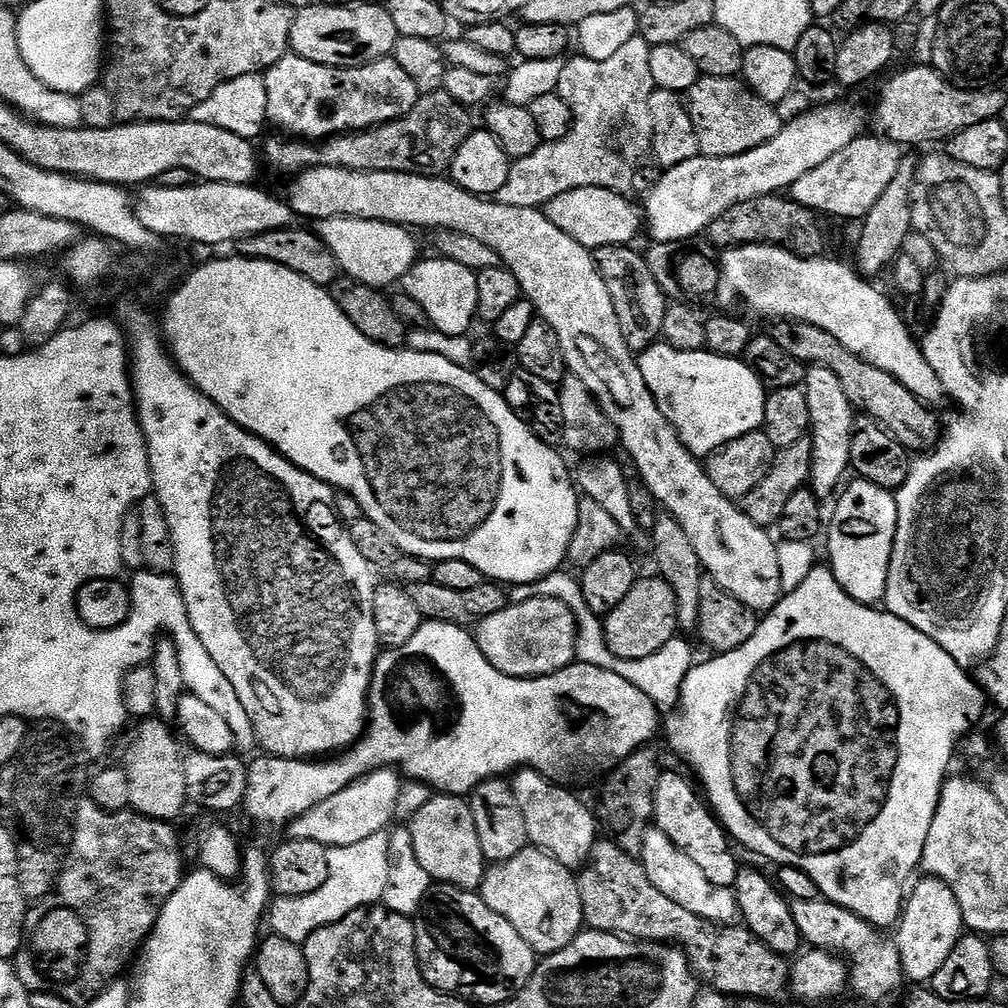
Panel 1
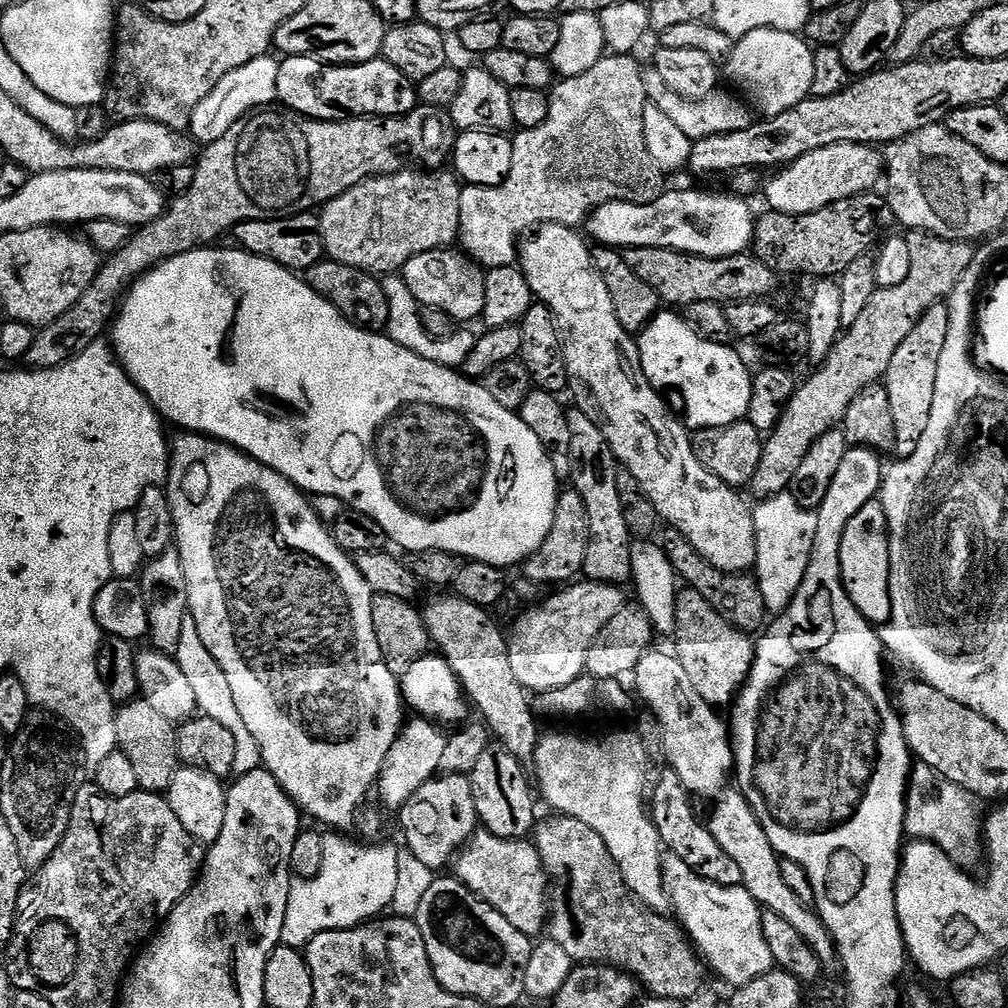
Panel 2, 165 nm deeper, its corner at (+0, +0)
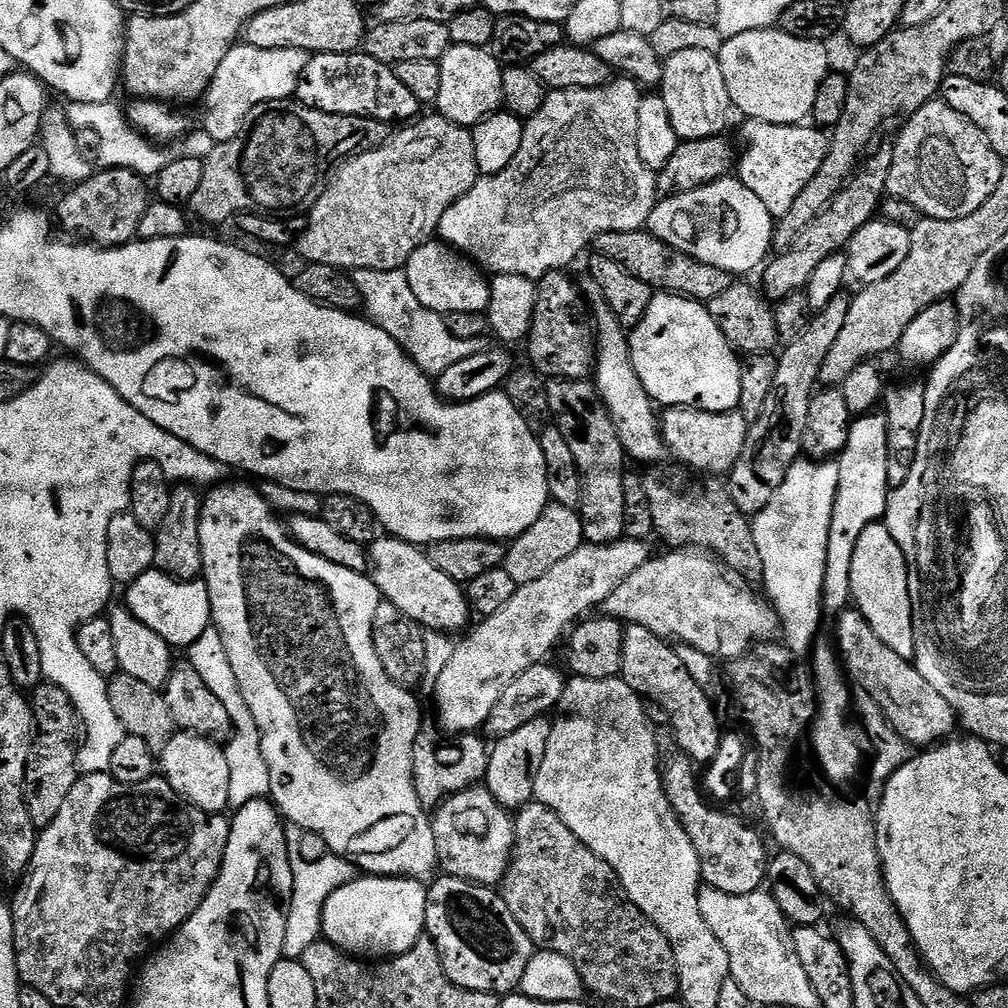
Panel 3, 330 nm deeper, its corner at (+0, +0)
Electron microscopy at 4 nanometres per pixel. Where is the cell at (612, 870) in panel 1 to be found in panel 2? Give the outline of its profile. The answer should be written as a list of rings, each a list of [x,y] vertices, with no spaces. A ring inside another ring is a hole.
[[[552,814],[549,817],[549,820],[541,819],[537,823],[534,843],[544,864],[544,871],[548,873],[552,891],[550,900],[555,905],[548,913],[546,925],[550,939],[562,946],[562,950],[566,950],[566,954],[570,954],[570,958],[577,965],[607,964],[609,968],[627,972],[643,987],[645,984],[653,997],[678,999],[683,1002],[691,1000],[701,991],[700,983],[704,980],[706,968],[682,931],[681,925],[675,919],[645,907],[632,895],[628,883],[612,863],[612,856],[606,850],[606,844],[598,834],[594,834],[594,830],[590,830],[590,826],[569,816]]]

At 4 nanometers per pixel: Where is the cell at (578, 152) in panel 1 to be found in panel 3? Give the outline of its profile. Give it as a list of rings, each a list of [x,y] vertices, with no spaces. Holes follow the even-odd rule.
[[[613,78],[601,88],[571,88],[570,90],[549,91],[546,102],[542,102],[542,110],[538,114],[527,117],[522,146],[518,154],[514,154],[514,162],[493,176],[481,175],[469,192],[462,194],[446,214],[442,214],[442,222],[438,236],[443,243],[457,252],[468,257],[473,264],[492,274],[518,274],[531,280],[541,280],[546,274],[567,269],[568,263],[583,250],[591,245],[602,234],[611,232],[638,232],[647,225],[654,206],[658,203],[656,195],[656,173],[642,162],[638,154],[638,106],[642,95],[641,85],[627,78]]]

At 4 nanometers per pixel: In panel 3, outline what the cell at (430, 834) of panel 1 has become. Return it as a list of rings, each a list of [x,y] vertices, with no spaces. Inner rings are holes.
[[[461,732],[445,737],[445,740],[440,740],[437,744],[417,743],[412,755],[414,790],[421,804],[428,810],[435,809],[455,792],[477,787],[486,774],[490,748],[487,743],[484,745],[483,735],[476,732]]]

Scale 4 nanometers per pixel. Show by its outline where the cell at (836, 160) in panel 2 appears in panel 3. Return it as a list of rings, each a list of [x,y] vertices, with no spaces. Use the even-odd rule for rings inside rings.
[[[745,119],[743,123],[744,129],[740,136],[744,139],[745,148],[744,152],[742,148],[738,156],[738,179],[747,188],[754,190],[754,194],[762,198],[766,210],[778,218],[790,210],[794,198],[802,194],[806,182],[818,174],[818,166],[822,166],[828,153],[829,137],[816,126],[806,128],[800,124],[776,125],[751,119]]]

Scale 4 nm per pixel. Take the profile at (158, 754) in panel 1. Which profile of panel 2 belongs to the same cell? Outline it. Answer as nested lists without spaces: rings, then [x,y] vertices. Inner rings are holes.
[[[142,698],[128,701],[116,713],[116,742],[119,751],[130,758],[134,770],[138,774],[140,788],[145,792],[167,793],[172,776],[178,767],[176,755],[177,725],[171,720],[162,718],[150,702]]]

